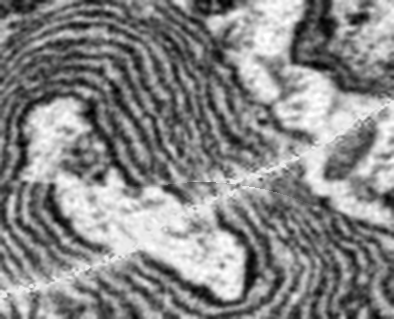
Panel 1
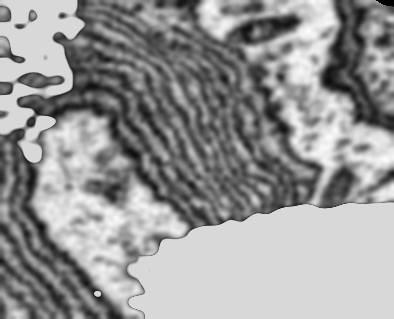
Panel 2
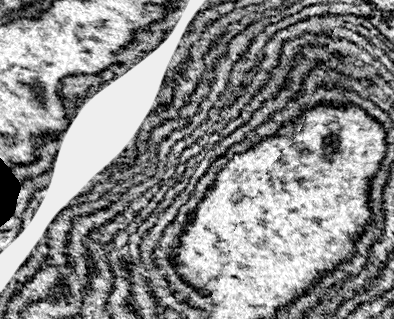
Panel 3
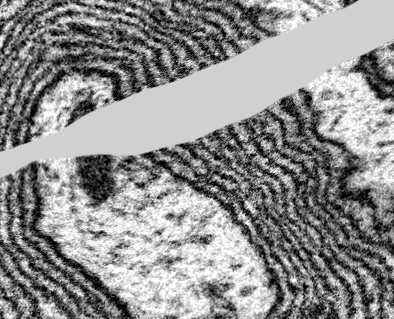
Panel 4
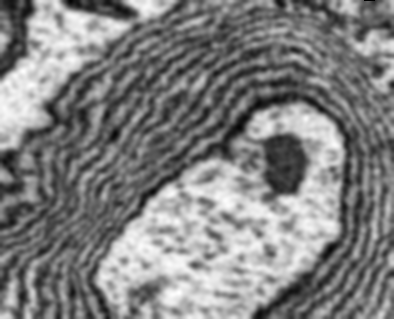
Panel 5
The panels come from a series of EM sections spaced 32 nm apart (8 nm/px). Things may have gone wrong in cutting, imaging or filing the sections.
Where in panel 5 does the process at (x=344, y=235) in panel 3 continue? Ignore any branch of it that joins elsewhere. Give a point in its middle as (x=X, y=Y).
(x=239, y=225)

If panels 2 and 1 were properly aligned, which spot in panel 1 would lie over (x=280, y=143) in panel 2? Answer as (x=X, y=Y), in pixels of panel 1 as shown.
(x=263, y=111)

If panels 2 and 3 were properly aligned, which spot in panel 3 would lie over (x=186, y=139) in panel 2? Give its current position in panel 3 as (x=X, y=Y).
(x=245, y=104)

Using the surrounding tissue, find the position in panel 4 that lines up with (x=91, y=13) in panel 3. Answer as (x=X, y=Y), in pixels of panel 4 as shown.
(x=335, y=85)

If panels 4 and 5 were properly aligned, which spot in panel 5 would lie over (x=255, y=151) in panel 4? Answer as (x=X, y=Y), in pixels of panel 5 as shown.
(x=125, y=140)

